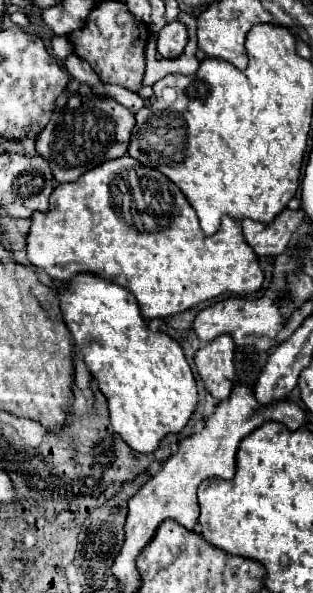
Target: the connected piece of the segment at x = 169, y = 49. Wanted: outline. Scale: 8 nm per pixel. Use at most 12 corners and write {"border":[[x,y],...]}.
{"border":[[182,22],[164,26],[156,36],[162,58],[178,58],[188,42]]}

